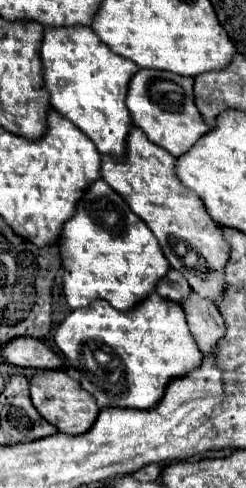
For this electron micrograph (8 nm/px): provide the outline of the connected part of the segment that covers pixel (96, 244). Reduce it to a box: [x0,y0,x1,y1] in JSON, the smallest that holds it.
[58,179,170,311]

